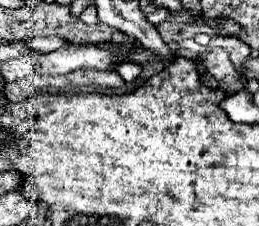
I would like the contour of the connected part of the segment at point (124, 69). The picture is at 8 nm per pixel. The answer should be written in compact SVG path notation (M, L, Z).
M125 62L123 66L115 68L115 72L117 72L123 80L127 80L127 82L135 82L135 80L141 76L143 66L141 66L141 64L133 64L133 62Z

